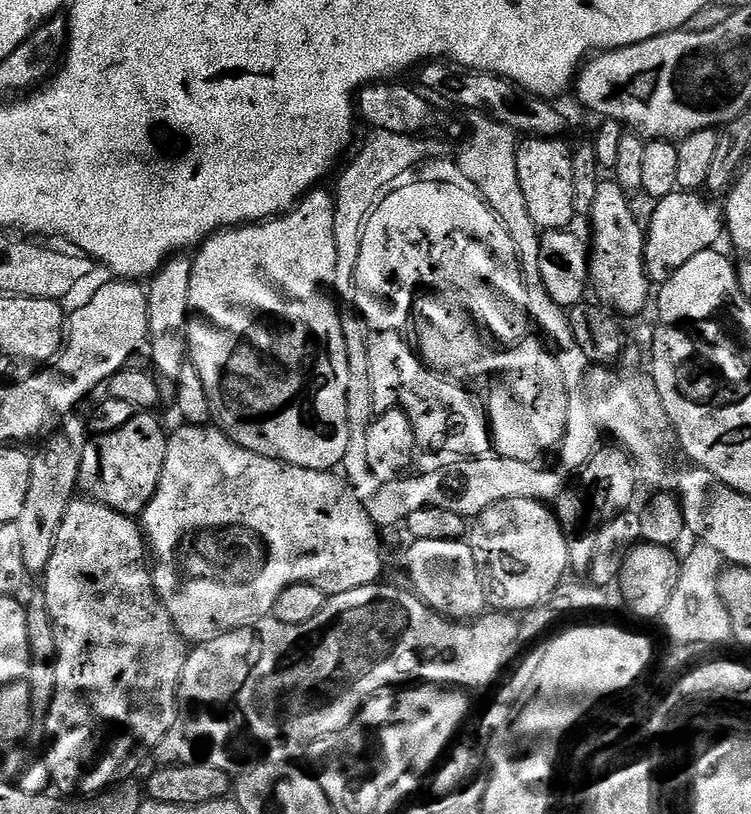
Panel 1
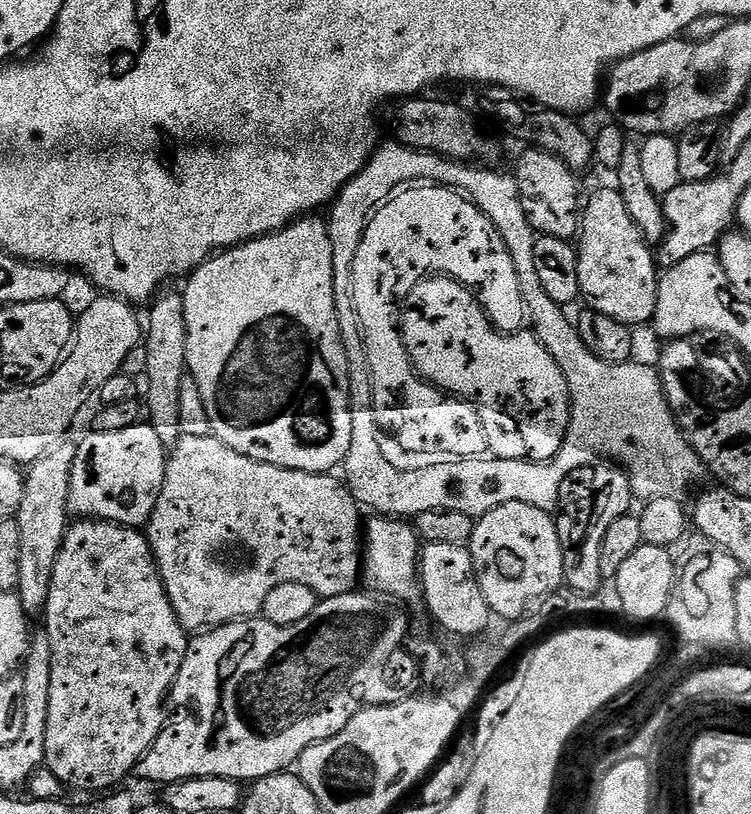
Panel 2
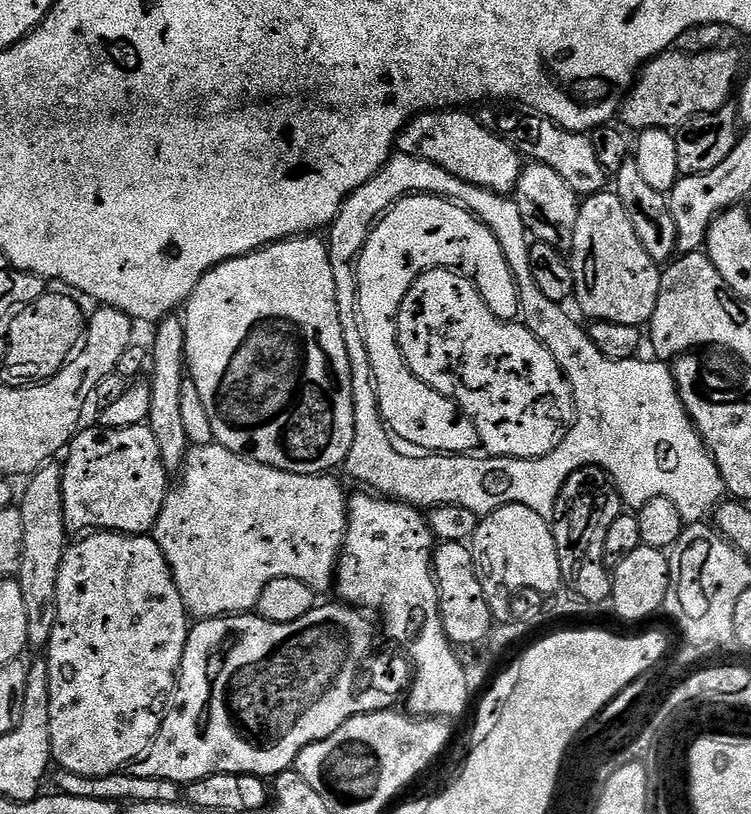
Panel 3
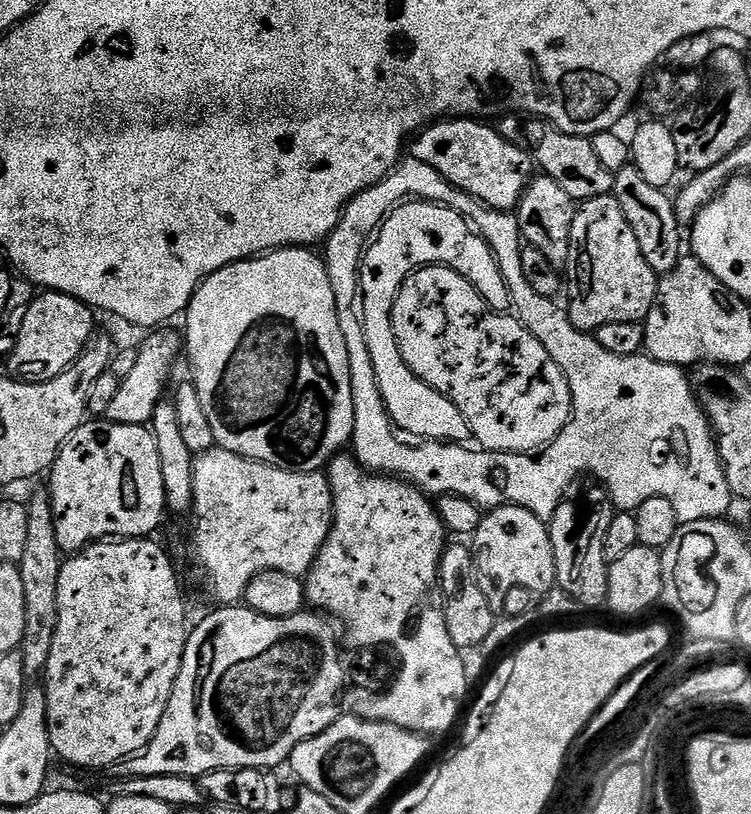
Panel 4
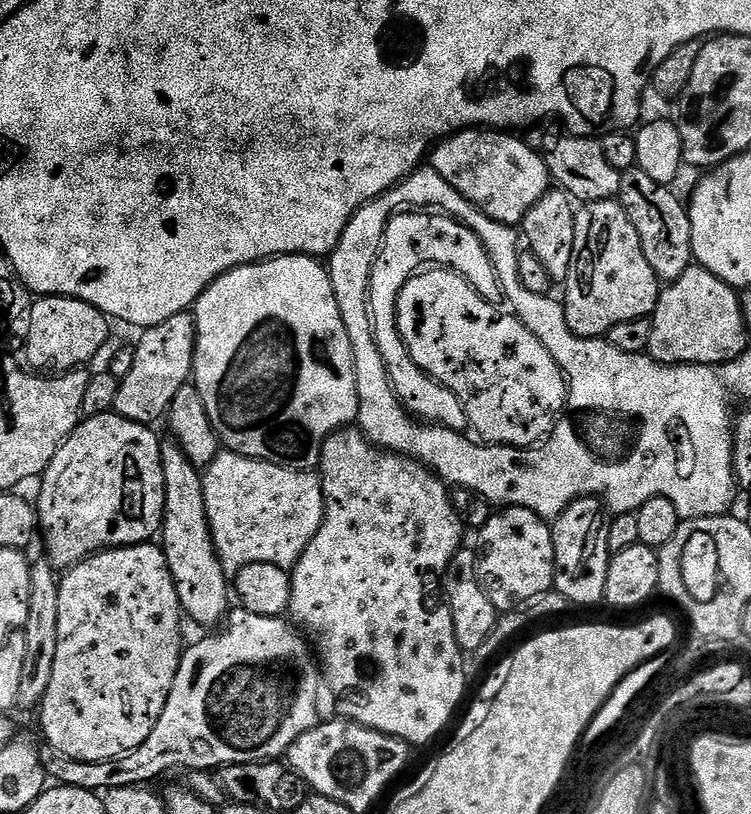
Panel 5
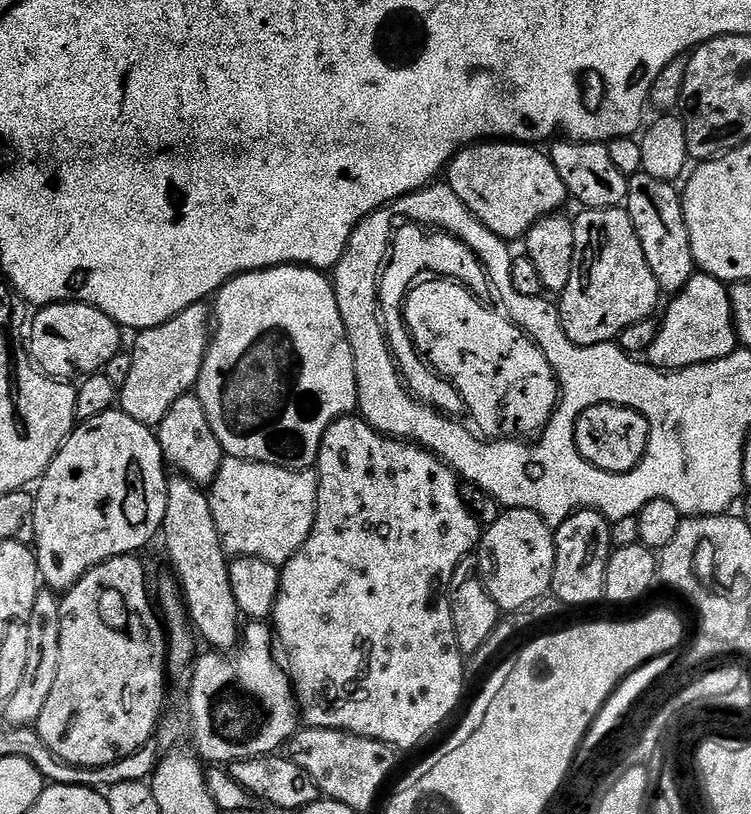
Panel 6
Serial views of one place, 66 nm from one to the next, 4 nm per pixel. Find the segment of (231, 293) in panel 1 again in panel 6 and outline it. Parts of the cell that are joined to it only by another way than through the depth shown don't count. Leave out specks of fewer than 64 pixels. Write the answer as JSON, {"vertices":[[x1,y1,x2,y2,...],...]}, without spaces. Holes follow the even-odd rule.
{"vertices":[[281,264,278,268,264,268,260,272,244,272,223,284,220,291,216,293,214,331,208,342,208,352,204,355,204,364,200,367,200,381,196,383,195,391,206,410,206,418,210,418,210,426,214,434,218,434,218,442,231,459,256,460,259,464,273,464,295,472,311,469,320,453,320,443,326,430,341,416,357,411,360,395,356,389,354,354,348,331,342,322,342,314,338,310,338,298,333,281,329,277,327,280,324,276,327,275,315,268,306,268,298,264]]}

